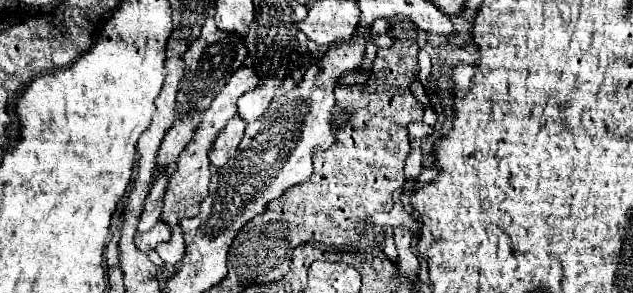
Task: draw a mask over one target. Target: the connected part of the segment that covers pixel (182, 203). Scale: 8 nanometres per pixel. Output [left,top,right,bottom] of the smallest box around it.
[158,66,260,264]

